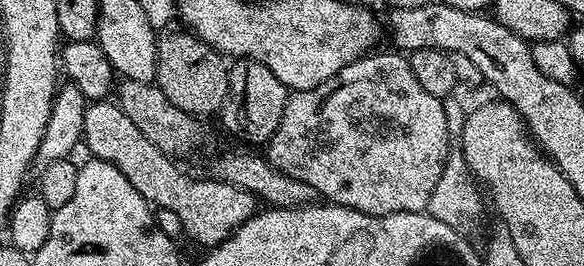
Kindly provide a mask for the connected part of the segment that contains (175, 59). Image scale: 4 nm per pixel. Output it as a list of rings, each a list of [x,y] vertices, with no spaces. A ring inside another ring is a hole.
[[[180,30],[169,31],[158,38],[155,84],[167,95],[172,105],[177,105],[189,115],[216,116],[229,92],[229,67],[220,51],[207,45],[192,31]]]

